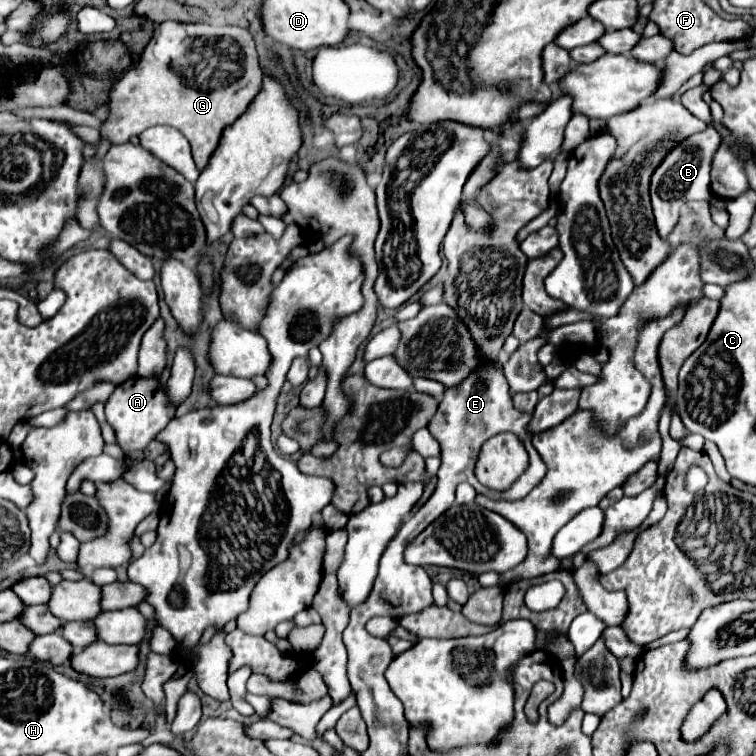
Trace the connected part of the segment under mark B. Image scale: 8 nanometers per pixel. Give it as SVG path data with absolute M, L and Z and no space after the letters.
M707 125L703 133L697 133L683 143L679 143L659 165L659 169L653 173L651 179L651 201L653 201L653 211L655 211L655 225L659 237L667 239L673 231L673 227L679 221L679 209L687 201L693 199L705 199L709 201L711 189L709 189L709 165L711 165L711 153L715 153L721 137L713 125Z

